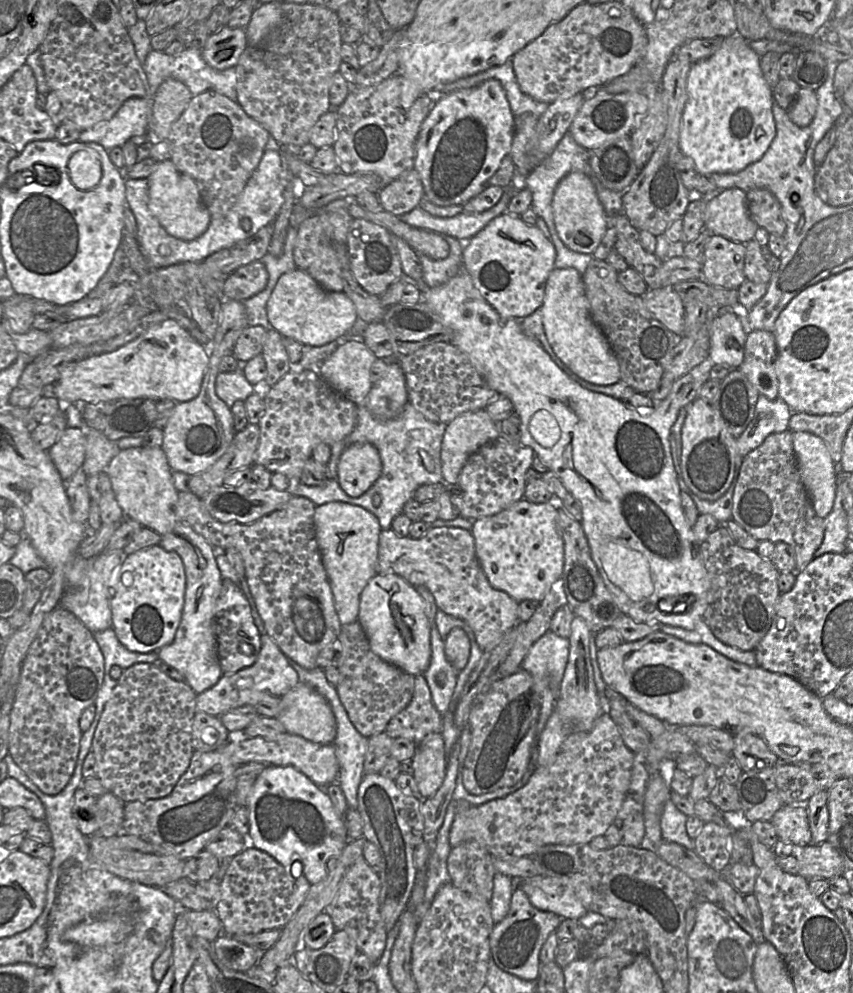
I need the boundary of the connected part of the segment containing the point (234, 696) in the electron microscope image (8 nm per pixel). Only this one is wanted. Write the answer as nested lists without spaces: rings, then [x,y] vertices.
[[[261,635],[261,649],[256,662],[234,674],[223,674],[220,680],[210,689],[196,694],[196,712],[205,712],[220,717],[225,712],[244,705],[255,706],[264,696],[281,697],[297,684],[299,675],[290,665],[287,657],[275,642],[267,635]]]

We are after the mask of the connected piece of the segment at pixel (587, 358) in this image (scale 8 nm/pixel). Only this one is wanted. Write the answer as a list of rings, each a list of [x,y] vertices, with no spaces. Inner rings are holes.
[[[554,268],[546,281],[542,318],[546,337],[557,357],[577,376],[596,385],[621,381],[617,357],[594,321],[582,275],[575,268]]]

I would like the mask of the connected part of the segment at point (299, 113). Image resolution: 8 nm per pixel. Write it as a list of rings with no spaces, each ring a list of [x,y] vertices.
[[[282,3],[282,23],[280,26],[275,28],[258,47],[247,46],[245,50],[239,57],[236,64],[236,90],[237,90],[237,100],[236,102],[242,107],[248,116],[260,123],[272,137],[280,145],[295,145],[302,147],[309,142],[309,133],[311,128],[315,125],[318,119],[331,110],[331,104],[329,102],[329,88],[333,75],[338,72],[340,64],[342,62],[341,58],[341,34],[340,34],[340,20],[335,11],[328,9],[327,7],[314,5],[314,4],[297,4],[297,3]]]

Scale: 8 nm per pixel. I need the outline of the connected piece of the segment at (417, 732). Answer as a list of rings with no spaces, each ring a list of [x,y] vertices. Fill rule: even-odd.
[[[423,675],[415,676],[410,703],[388,723],[385,733],[393,738],[407,738],[417,745],[431,733],[441,733],[443,717],[435,708]]]

